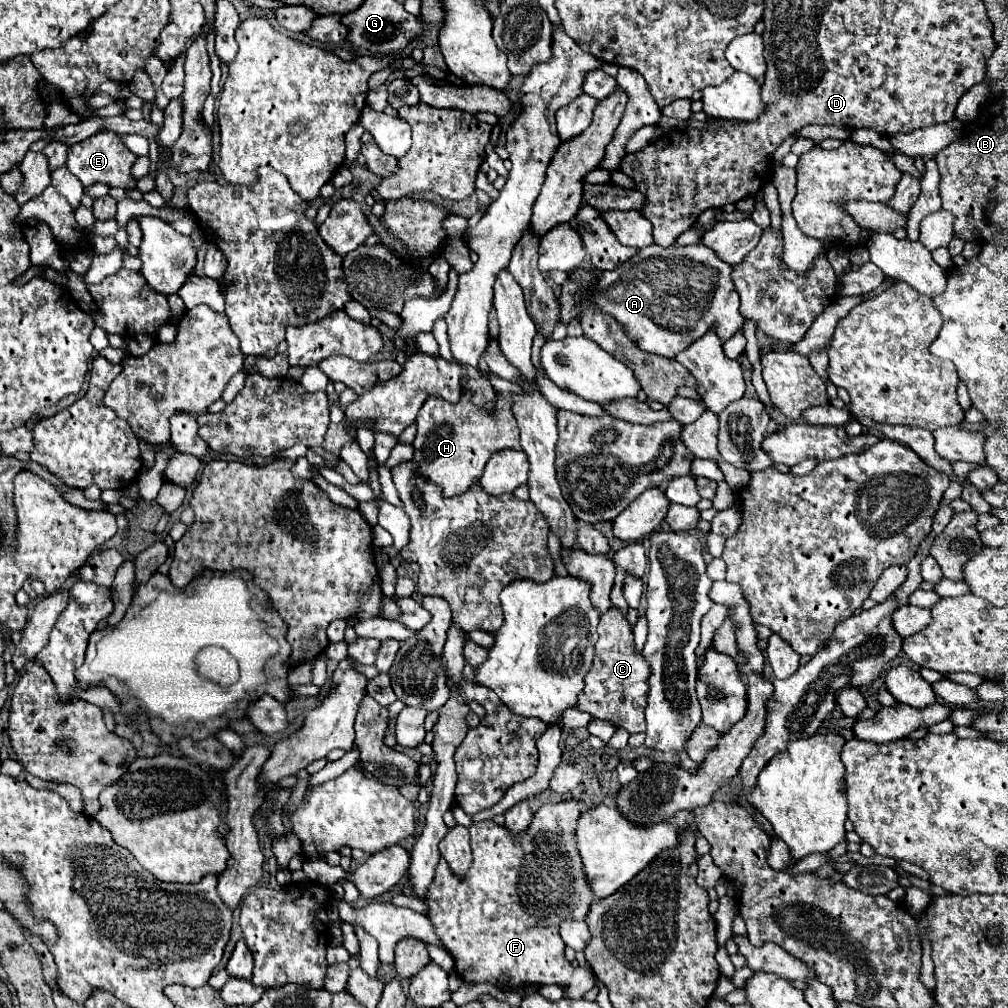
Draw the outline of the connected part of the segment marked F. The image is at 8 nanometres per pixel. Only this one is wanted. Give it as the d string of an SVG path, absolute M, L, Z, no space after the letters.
M579 799L541 805L539 811L533 813L531 825L525 829L525 833L509 833L509 829L491 819L473 823L469 827L473 865L463 879L455 877L449 871L447 861L441 857L435 879L425 897L425 903L429 905L427 917L433 921L437 935L449 949L455 969L463 981L491 983L497 987L505 987L507 981L517 985L559 983L567 987L569 999L581 999L583 993L593 987L593 977L589 971L581 967L575 969L565 959L565 943L557 933L557 925L561 925L565 917L573 917L573 921L585 919L589 905L593 903L593 891L589 889L589 881L585 881L585 869L581 869L581 855L577 853L575 839L577 821L583 807L585 803Z

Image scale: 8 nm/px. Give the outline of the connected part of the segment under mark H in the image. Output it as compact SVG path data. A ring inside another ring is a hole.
M463 391L457 405L441 401L439 397L429 397L417 415L417 437L413 441L415 455L413 461L419 465L419 473L433 483L443 487L445 497L461 495L477 481L485 469L485 463L493 453L503 449L521 449L517 445L517 419L513 417L513 401L501 393L495 393L493 411L485 405L473 405L473 393Z

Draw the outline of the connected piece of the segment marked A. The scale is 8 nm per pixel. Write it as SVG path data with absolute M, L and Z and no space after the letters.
M697 243L697 245L687 245L687 247L659 247L659 245L649 245L645 249L639 249L639 253L623 263L621 267L613 271L603 271L591 291L593 299L589 303L595 309L601 309L603 313L611 315L621 329L635 341L643 351L665 355L665 357L677 357L683 349L687 349L695 339L703 337L711 327L715 327L717 335L727 341L737 329L743 325L741 317L741 301L737 297L737 291L733 289L733 265L721 261L709 247Z

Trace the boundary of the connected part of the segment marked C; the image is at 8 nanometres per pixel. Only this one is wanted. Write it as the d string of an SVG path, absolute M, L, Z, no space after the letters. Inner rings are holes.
M613 607L605 611L599 619L599 641L595 645L593 665L585 675L585 687L577 697L577 709L587 711L595 719L613 721L615 727L629 733L645 731L645 705L649 691L649 663L635 649L633 625L627 613Z

